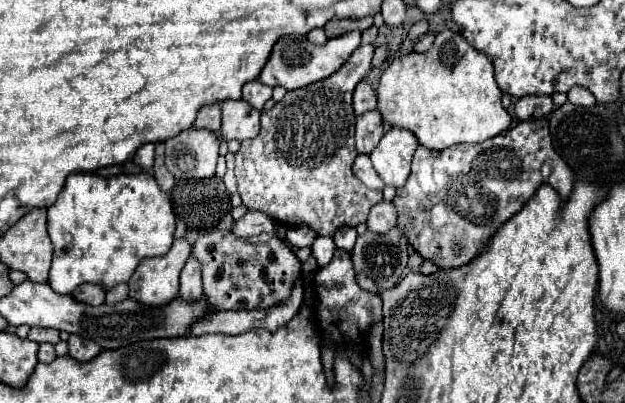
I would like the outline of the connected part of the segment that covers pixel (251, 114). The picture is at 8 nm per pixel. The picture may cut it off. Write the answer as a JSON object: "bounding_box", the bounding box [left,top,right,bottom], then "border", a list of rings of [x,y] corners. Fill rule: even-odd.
{"bounding_box":[221,99,261,141],"border":[[[243,99],[225,101],[225,103],[221,103],[221,109],[223,109],[223,127],[221,127],[223,139],[245,141],[245,139],[257,137],[261,111],[253,109]]]}

